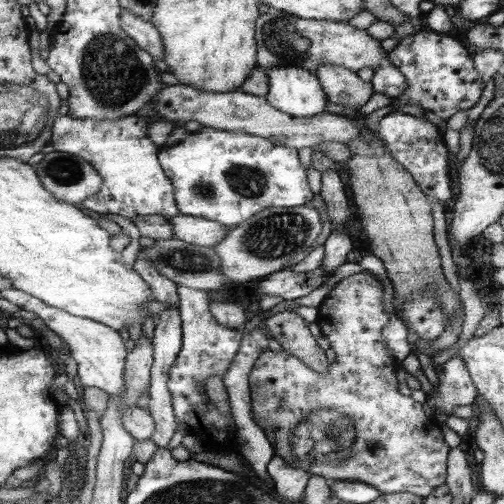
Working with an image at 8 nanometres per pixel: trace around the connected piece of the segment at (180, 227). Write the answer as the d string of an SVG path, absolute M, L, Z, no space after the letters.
M179 214L168 218L172 223L175 238L188 244L216 247L229 234L228 226L215 220Z

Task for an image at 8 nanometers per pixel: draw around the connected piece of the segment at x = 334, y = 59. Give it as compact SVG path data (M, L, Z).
M272 8L257 20L256 31L257 66L263 69L297 66L314 73L323 64L335 64L357 73L364 66L374 69L389 62L381 40L375 39L367 29L356 28L346 22L300 18Z

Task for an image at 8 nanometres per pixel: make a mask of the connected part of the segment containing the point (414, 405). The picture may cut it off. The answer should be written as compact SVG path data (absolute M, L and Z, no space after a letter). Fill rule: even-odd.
M356 273L348 277L344 277L339 281L335 287L325 296L325 299L319 305L320 316L315 320L316 324L322 330L322 336L330 342L330 347L336 353L336 361L329 364L328 370L324 374L311 370L306 366L300 358L288 354L286 350L280 350L274 353L269 348L264 351L264 354L259 356L249 374L250 392L251 392L251 410L254 412L254 420L264 428L275 434L277 445L276 453L278 453L288 464L294 464L294 467L306 469L312 475L322 475L334 481L360 481L372 486L378 487L381 493L395 493L395 492L411 492L416 496L423 496L426 498L430 496L436 488L446 482L446 456L450 447L445 443L444 433L440 432L440 426L436 419L434 421L434 428L430 426L430 415L422 409L422 403L416 402L411 396L403 396L398 392L398 380L396 380L396 368L398 362L394 356L391 355L385 340L383 339L383 331L390 322L390 314L386 311L382 303L383 285L376 281L374 275L368 276L366 274Z

